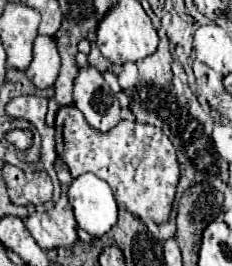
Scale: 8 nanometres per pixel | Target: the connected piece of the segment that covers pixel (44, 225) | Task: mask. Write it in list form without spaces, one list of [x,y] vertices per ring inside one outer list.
[[[61,194],[53,210],[47,210],[43,214],[35,212],[29,218],[25,218],[25,224],[43,250],[73,248],[79,240],[77,220],[73,216],[73,208],[69,206],[67,194]]]

